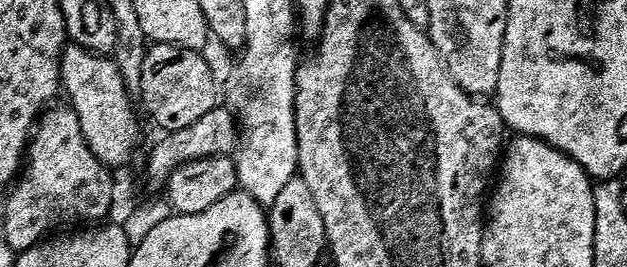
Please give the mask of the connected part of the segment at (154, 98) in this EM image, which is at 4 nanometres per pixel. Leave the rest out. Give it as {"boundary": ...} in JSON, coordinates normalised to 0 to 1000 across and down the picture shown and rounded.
{"boundary":[[[249,157],[234,184],[223,270],[223,378],[239,442],[260,491],[300,479],[300,464],[319,449],[351,382],[351,322],[341,311],[341,277],[324,206],[273,157]]]}

